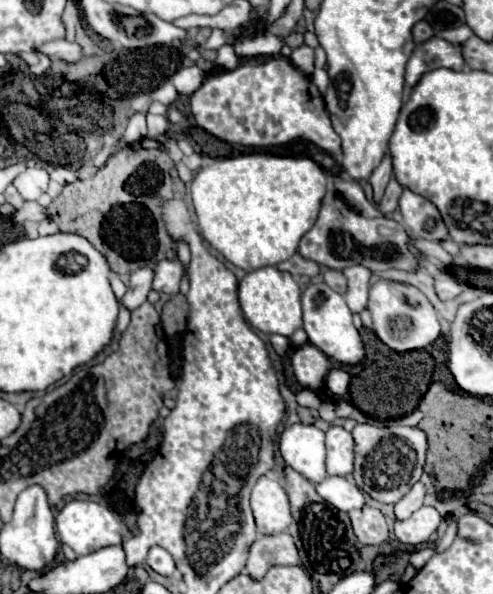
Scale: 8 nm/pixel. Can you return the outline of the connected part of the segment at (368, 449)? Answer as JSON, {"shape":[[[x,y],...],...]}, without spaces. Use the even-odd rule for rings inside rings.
{"shape":[[[356,424],[352,430],[354,436],[354,480],[362,492],[372,500],[384,504],[396,504],[402,500],[410,488],[424,474],[428,436],[416,426],[374,426],[374,424]]]}

